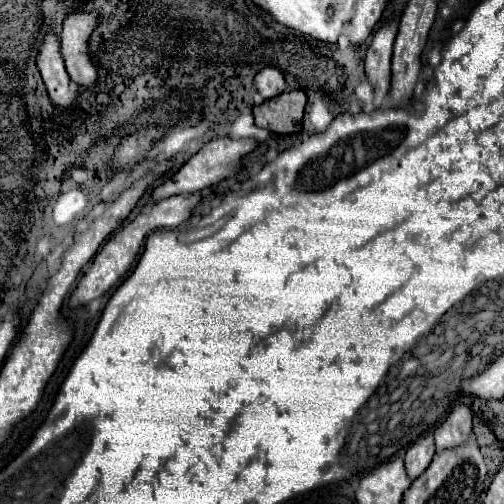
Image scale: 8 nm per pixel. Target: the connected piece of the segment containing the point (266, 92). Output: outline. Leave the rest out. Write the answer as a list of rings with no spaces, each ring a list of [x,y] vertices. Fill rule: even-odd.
[[[264,68],[256,74],[254,78],[254,84],[260,92],[260,96],[264,100],[268,98],[274,98],[276,94],[282,94],[284,88],[286,88],[286,82],[284,82],[284,76],[276,70],[276,68]]]

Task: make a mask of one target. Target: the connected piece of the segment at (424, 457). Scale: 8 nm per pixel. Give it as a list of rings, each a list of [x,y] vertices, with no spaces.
[[[432,434],[422,436],[412,448],[408,448],[406,458],[404,458],[404,466],[408,472],[410,480],[416,480],[432,462],[436,450],[434,450],[434,438]]]

